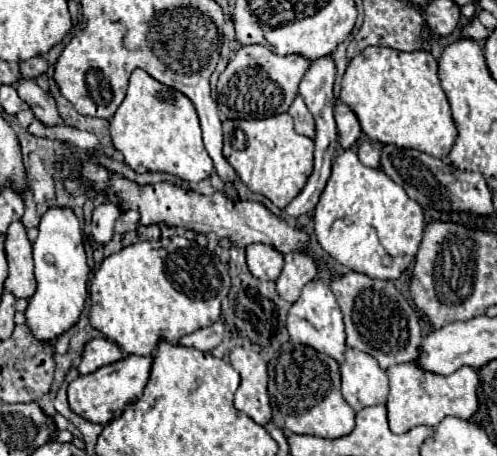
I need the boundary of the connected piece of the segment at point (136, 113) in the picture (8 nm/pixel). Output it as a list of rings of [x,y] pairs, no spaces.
[[[134,70],[128,92],[116,114],[110,118],[110,136],[116,150],[124,154],[126,164],[142,172],[168,172],[196,186],[214,170],[212,158],[202,144],[200,122],[194,104],[178,90],[160,84],[144,70]]]

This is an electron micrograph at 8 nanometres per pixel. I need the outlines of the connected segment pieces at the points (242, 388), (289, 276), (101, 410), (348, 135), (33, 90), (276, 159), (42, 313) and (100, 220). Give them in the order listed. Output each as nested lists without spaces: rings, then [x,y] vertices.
[[[234,348],[230,352],[230,364],[242,378],[234,396],[234,406],[240,412],[248,414],[254,422],[266,426],[266,422],[272,418],[270,398],[266,390],[266,362],[252,350]]]
[[[290,252],[284,256],[284,268],[276,280],[276,292],[286,302],[296,302],[304,284],[316,278],[318,266],[312,256],[304,252]]]
[[[126,356],[120,362],[108,364],[88,376],[78,376],[74,382],[70,382],[68,386],[68,402],[70,408],[96,424],[108,424],[114,418],[118,418],[122,414],[122,410],[132,404],[134,400],[138,400],[142,396],[142,390],[148,382],[150,376],[150,366],[152,366],[152,356]]]
[[[336,102],[336,106],[334,106],[334,118],[336,118],[336,124],[338,124],[340,146],[344,150],[352,148],[362,138],[362,130],[360,130],[356,114],[346,104]]]
[[[22,78],[18,84],[16,84],[16,90],[18,90],[18,96],[32,108],[34,116],[44,124],[44,126],[56,126],[56,124],[62,124],[60,122],[60,114],[56,110],[56,104],[54,104],[54,98],[40,90],[36,80],[32,78]]]
[[[278,114],[262,120],[222,120],[224,132],[224,158],[232,162],[232,168],[240,180],[256,194],[266,196],[280,210],[288,206],[304,188],[314,164],[314,142],[296,134],[290,114]]]
[[[50,208],[38,226],[38,238],[34,242],[34,274],[38,280],[34,296],[28,300],[26,326],[38,342],[56,340],[60,334],[70,330],[84,308],[88,296],[88,274],[86,252],[82,244],[80,222],[72,210]]]
[[[102,200],[92,214],[92,238],[98,244],[108,244],[114,236],[114,222],[120,216],[120,208],[112,200]]]

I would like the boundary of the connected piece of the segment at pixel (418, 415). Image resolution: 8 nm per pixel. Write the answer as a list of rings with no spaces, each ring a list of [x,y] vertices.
[[[414,362],[408,364],[396,364],[390,366],[388,370],[390,378],[390,396],[388,396],[388,422],[390,430],[394,434],[404,434],[414,426],[438,426],[442,418],[446,416],[456,416],[470,420],[474,412],[478,410],[478,384],[480,378],[474,368],[460,368],[450,376],[438,376],[432,372],[424,372],[418,368]]]

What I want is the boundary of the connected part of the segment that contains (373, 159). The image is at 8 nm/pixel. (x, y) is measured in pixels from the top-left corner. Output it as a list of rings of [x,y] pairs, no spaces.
[[[360,140],[360,144],[356,146],[356,154],[360,158],[360,162],[364,166],[372,166],[372,168],[382,168],[380,166],[380,154],[382,154],[382,144],[372,144],[370,140]]]

